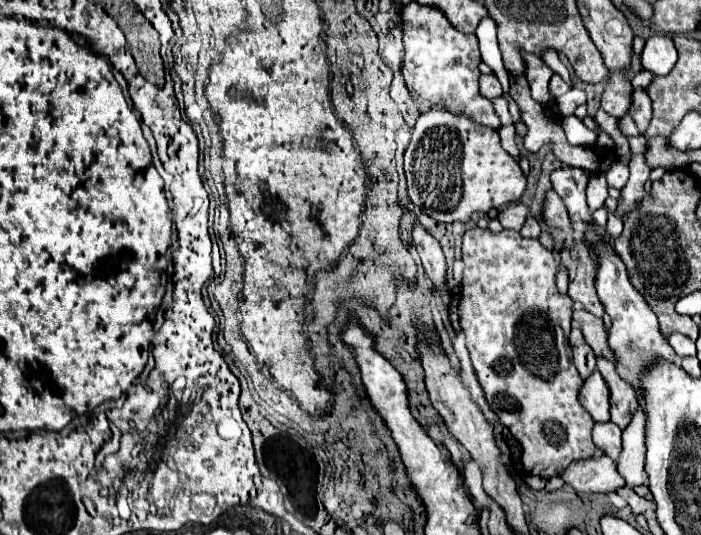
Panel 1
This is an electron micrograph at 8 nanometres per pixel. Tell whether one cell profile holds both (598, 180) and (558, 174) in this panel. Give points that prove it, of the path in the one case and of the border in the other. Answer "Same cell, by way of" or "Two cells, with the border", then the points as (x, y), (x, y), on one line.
Two cells, with the border (590, 174), (588, 185), (586, 188), (586, 198), (588, 206), (590, 207), (590, 210), (592, 212)

